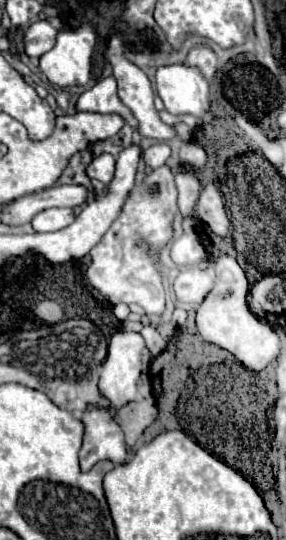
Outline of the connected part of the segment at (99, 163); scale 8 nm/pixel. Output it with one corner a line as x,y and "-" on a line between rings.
104,153
104,155
96,157
86,167
86,173
90,179
98,179
98,181
102,181
106,185
106,183
110,183
110,179
114,175
114,165
116,165
116,159
112,155

